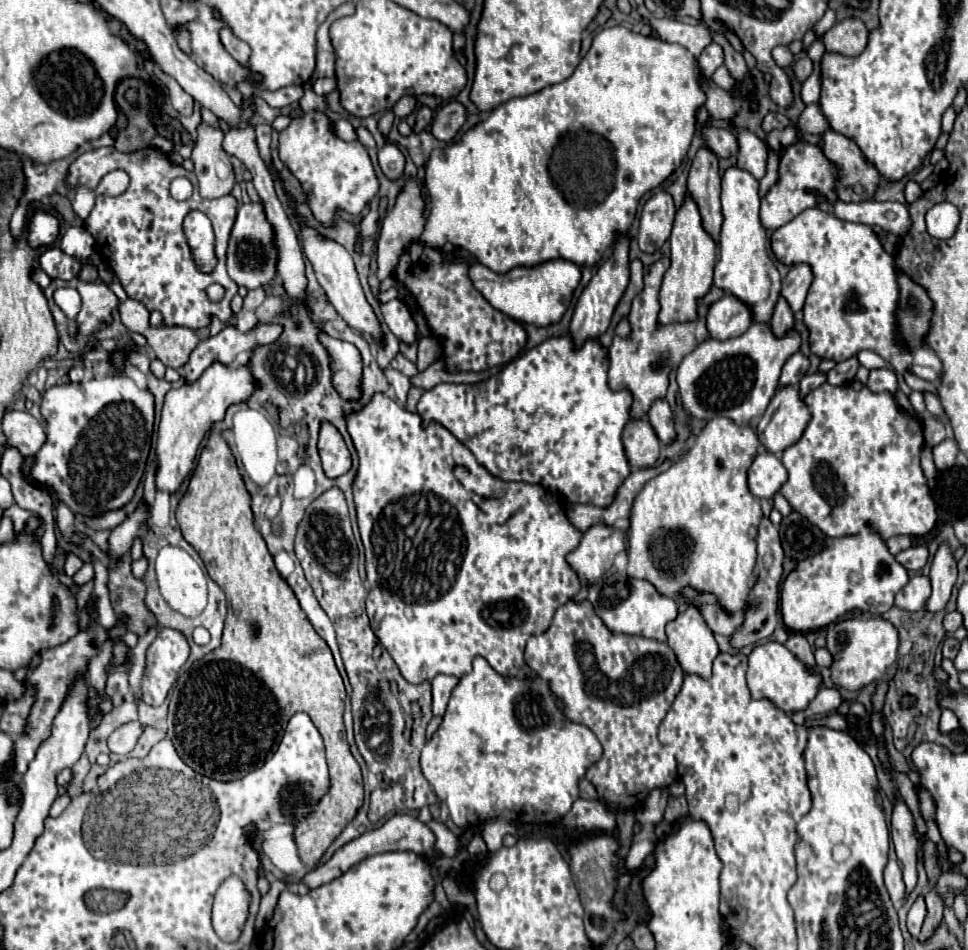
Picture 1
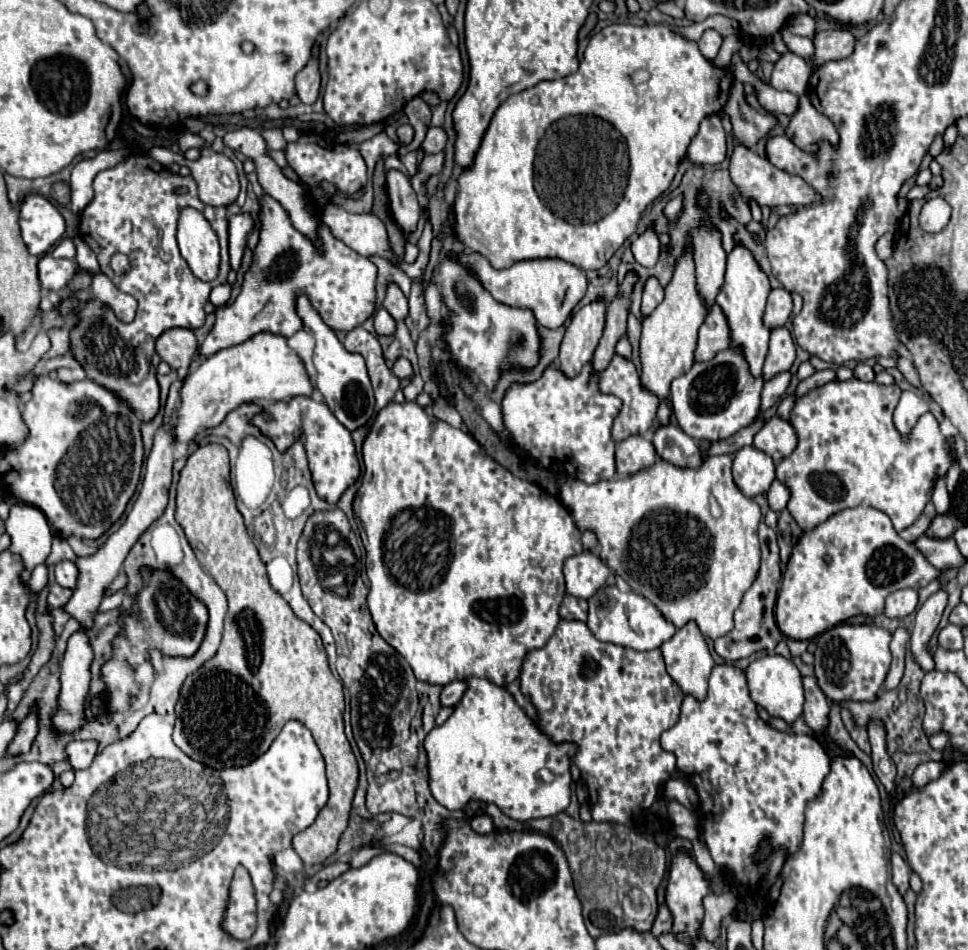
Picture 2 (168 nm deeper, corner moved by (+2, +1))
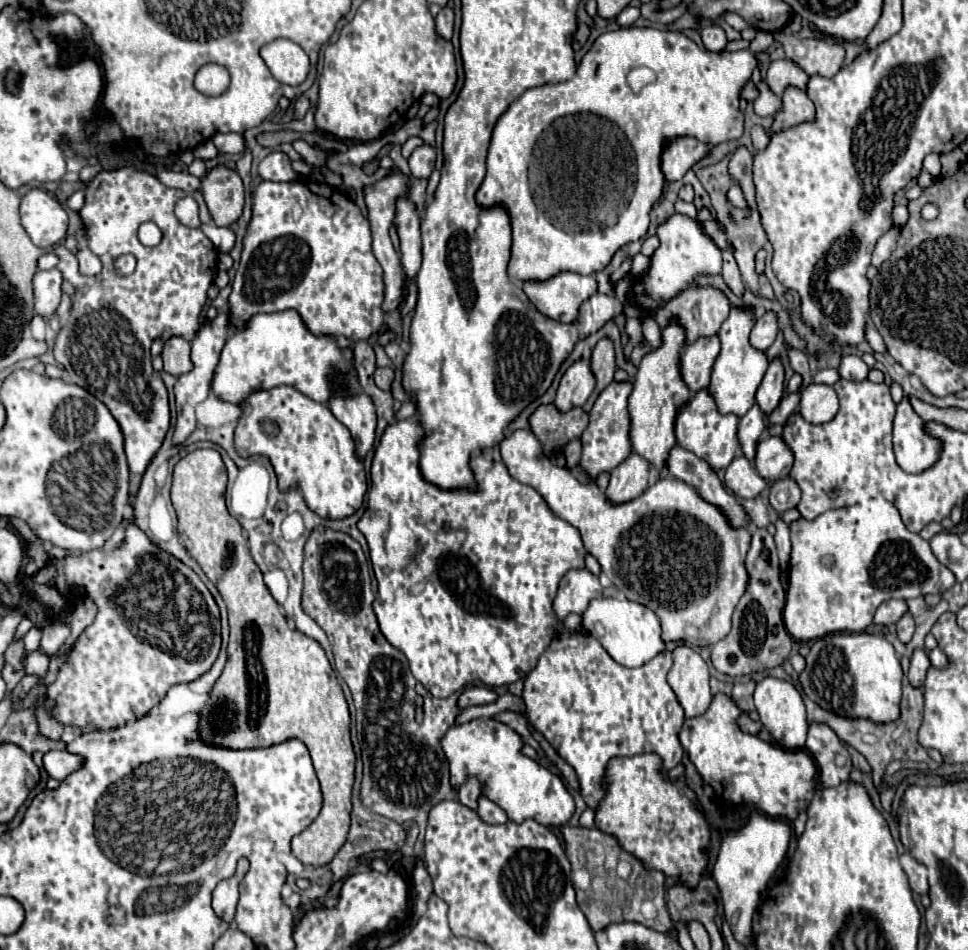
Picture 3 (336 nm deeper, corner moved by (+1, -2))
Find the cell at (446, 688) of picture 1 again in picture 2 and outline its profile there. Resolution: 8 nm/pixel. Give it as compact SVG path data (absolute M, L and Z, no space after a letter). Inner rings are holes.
M452 681L452 683L444 685L442 695L440 695L442 707L454 707L462 699L462 695L464 695L466 689L468 689L468 685L464 681Z

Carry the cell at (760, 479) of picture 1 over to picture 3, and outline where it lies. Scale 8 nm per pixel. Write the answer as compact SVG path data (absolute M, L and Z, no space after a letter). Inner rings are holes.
M737 456L727 466L725 482L735 494L743 498L755 498L767 488L767 480L757 474L753 462L749 462L745 456Z

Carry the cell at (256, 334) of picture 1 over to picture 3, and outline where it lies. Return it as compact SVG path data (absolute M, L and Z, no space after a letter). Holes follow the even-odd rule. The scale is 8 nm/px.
M261 182L255 192L253 192L253 218L247 228L247 234L243 238L243 254L241 254L241 264L233 280L233 292L229 296L229 324L231 328L239 330L243 328L251 316L259 312L279 312L279 310L297 310L303 324L307 330L315 336L331 336L339 338L345 336L351 342L359 342L363 338L369 338L383 328L383 270L379 268L379 262L375 260L371 252L371 230L369 230L369 220L359 212L357 204L345 198L339 190L335 190L329 184L317 184L317 182Z

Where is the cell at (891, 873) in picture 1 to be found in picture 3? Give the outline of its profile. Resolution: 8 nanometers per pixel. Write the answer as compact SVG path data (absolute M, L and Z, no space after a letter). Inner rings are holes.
M909 852L901 854L899 862L901 862L903 872L909 878L911 890L917 892L917 894L927 894L927 890L929 890L929 886L927 886L927 868L923 864L919 864Z

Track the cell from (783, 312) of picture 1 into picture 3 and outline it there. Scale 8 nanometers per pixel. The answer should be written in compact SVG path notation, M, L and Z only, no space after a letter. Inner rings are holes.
M773 358L755 396L757 404L765 414L771 414L777 408L779 400L783 398L783 382L785 382L785 370L781 358Z

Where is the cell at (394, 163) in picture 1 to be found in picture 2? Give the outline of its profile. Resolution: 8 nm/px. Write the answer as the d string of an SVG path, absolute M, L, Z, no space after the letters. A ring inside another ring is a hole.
M388 171L386 189L388 189L390 211L392 211L394 221L406 233L414 233L420 219L420 205L408 177L400 171Z

